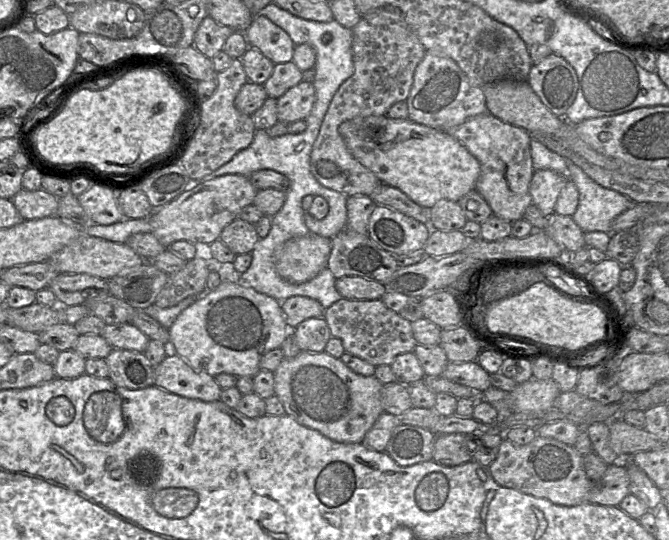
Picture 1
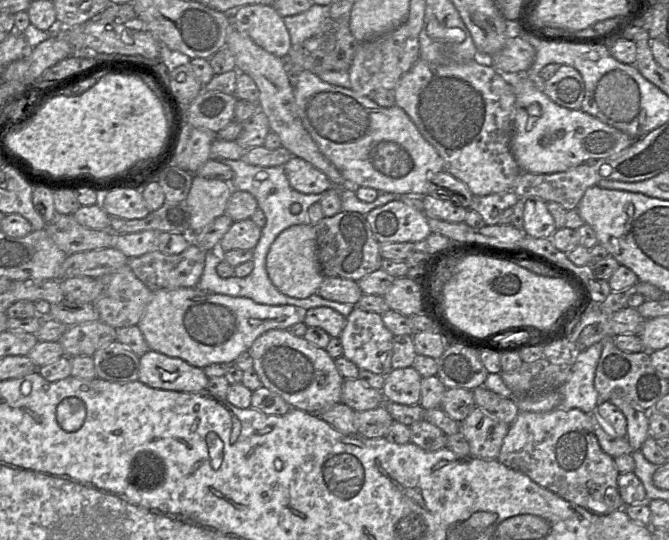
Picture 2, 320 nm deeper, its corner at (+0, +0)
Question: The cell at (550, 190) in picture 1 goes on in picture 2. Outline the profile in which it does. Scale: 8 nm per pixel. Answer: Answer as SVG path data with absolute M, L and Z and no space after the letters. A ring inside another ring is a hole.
M538 197L526 198L523 201L525 233L535 238L549 238L557 228L546 202Z

